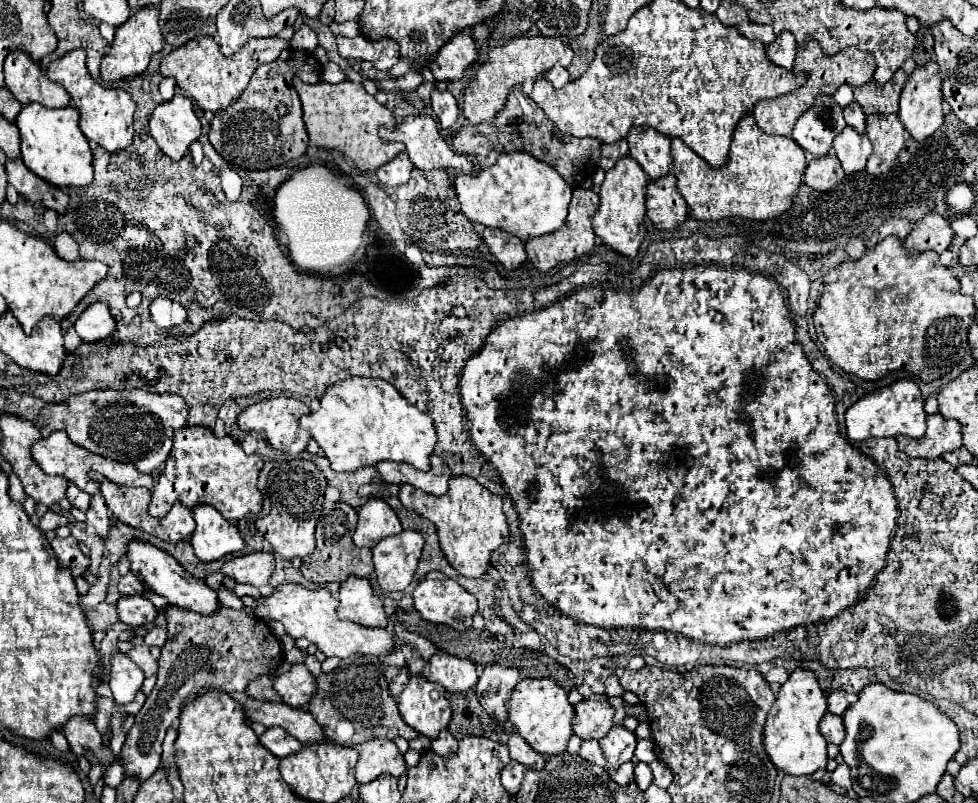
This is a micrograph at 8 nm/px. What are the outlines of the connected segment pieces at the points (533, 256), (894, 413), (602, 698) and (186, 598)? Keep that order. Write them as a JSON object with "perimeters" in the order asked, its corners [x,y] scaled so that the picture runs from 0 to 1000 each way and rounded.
{"perimeters":[[[[587,235],[587,245],[583,250],[583,263],[581,263],[581,270],[579,270],[581,283],[573,283],[569,290],[560,290],[558,295],[544,295],[536,303],[540,323],[546,328],[548,335],[560,337],[566,330],[581,328],[587,320],[591,320],[595,315],[601,315],[607,308],[609,293],[607,293],[607,285],[605,285],[605,270],[611,260],[611,253],[613,253],[611,240],[607,240],[605,235]]],[[[918,472],[906,482],[896,484],[879,494],[867,512],[865,512],[865,537],[869,549],[883,549],[890,544],[916,544],[926,542],[941,547],[947,537],[947,512],[945,512],[945,494],[939,479],[933,472]]],[[[605,866],[587,878],[587,913],[595,920],[616,920],[628,903],[628,880],[620,866]]],[[[137,671],[131,676],[129,696],[133,699],[133,711],[139,714],[153,736],[170,743],[174,751],[200,761],[200,763],[217,763],[217,758],[223,758],[223,743],[221,743],[219,733],[215,733],[209,724],[196,719],[188,706],[184,706],[184,701],[172,686],[160,684],[153,676]]]]}

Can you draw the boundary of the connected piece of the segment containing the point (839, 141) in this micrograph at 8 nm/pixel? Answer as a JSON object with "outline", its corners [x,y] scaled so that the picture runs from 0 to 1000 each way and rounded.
{"outline":[[[865,158],[853,176],[853,191],[861,203],[861,210],[871,218],[885,208],[885,200],[892,191],[890,173],[885,166],[877,166],[871,158]]]}

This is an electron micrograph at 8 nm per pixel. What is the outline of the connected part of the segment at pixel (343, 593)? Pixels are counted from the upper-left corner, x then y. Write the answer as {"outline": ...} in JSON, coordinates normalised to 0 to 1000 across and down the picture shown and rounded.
{"outline":[[[356,719],[348,729],[346,746],[348,746],[346,756],[348,771],[356,771],[372,781],[389,781],[389,783],[395,781],[397,771],[391,748],[380,738],[376,721]]]}

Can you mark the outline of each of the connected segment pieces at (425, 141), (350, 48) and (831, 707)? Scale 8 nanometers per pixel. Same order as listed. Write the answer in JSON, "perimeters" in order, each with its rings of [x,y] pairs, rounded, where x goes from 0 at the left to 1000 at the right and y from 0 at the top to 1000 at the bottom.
{"perimeters":[[[[417,143],[413,146],[413,151],[409,156],[405,156],[405,161],[389,161],[389,171],[393,178],[403,178],[403,176],[411,176],[415,181],[415,191],[419,196],[419,200],[431,210],[431,213],[442,213],[442,210],[462,210],[462,213],[472,213],[479,215],[483,210],[483,203],[474,196],[464,191],[458,178],[452,173],[452,168],[448,166],[446,151],[440,143]]],[[[346,44],[346,66],[350,71],[362,71],[370,76],[378,76],[389,88],[399,88],[401,81],[409,76],[409,56],[401,49],[384,49],[376,51],[370,44],[356,49],[352,44]]],[[[855,858],[851,863],[847,863],[847,885],[853,890],[861,890],[867,880],[867,870],[865,863],[861,858]]]]}

